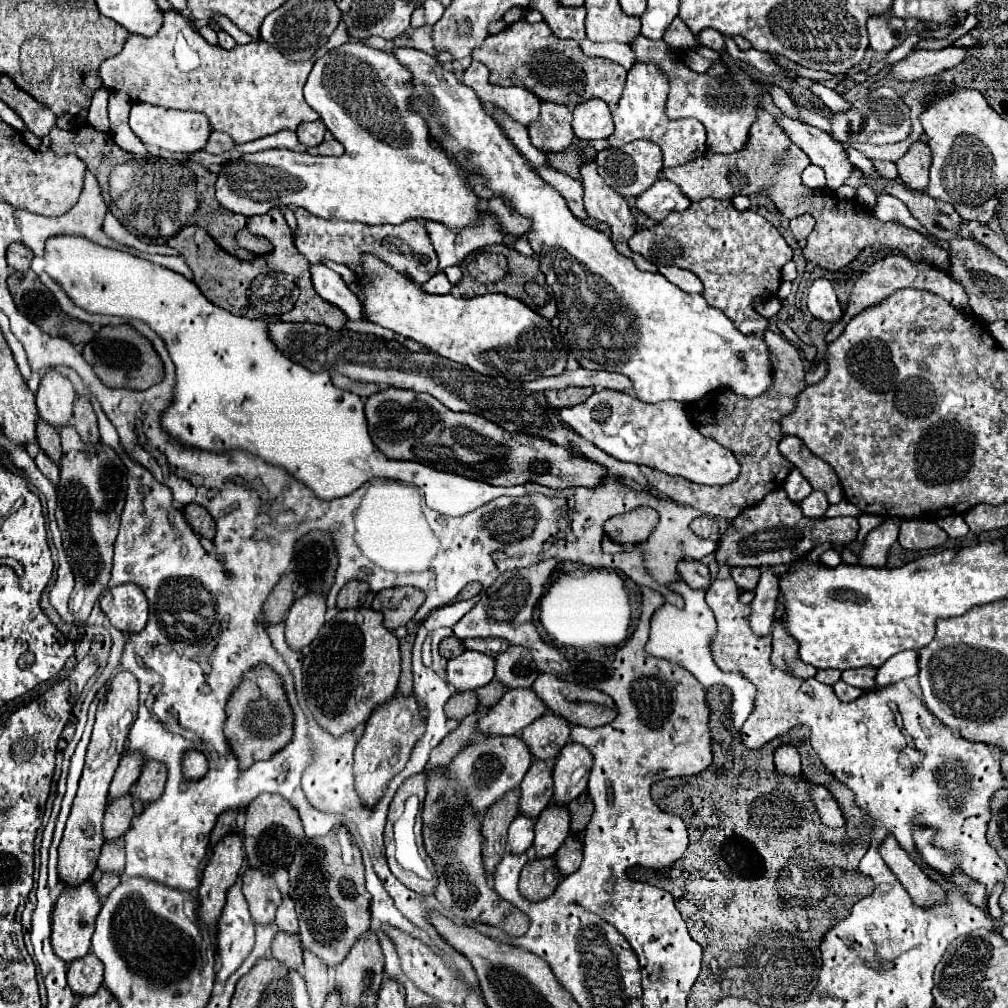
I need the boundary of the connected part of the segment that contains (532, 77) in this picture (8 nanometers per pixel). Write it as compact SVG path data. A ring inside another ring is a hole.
M520 19L512 23L512 27L490 35L478 49L474 49L472 57L490 69L490 81L496 85L522 85L542 101L566 107L586 103L592 97L604 99L608 105L616 105L628 75L622 65L610 59L584 55L574 39L554 37L544 21L528 23L526 19Z

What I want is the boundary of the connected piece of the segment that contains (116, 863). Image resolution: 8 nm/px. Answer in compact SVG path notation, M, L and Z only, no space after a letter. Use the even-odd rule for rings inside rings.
M122 839L102 845L98 869L102 873L122 873L124 871L124 841Z

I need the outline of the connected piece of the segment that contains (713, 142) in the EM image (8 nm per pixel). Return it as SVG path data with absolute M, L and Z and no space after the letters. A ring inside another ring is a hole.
M638 35L630 47L634 49L636 61L654 61L670 81L670 93L666 99L666 117L698 119L708 131L708 147L714 153L734 153L744 147L748 139L748 129L754 123L754 111L760 105L760 89L750 81L744 71L728 71L724 77L710 77L708 73L694 73L684 61L672 53L672 49L660 39L650 41L648 37Z

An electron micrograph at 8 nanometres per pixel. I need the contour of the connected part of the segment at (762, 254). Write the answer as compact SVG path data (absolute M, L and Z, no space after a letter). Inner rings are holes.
M712 197L702 199L700 203L692 203L682 213L670 213L664 221L656 223L652 229L636 231L628 243L632 251L644 255L648 261L652 261L658 267L676 265L692 271L704 285L702 295L708 301L708 305L720 309L744 335L762 335L768 329L768 319L754 309L754 301L776 297L782 285L782 267L788 261L792 261L792 249L770 221L766 221L762 215L750 209L738 211L730 201L712 199Z

